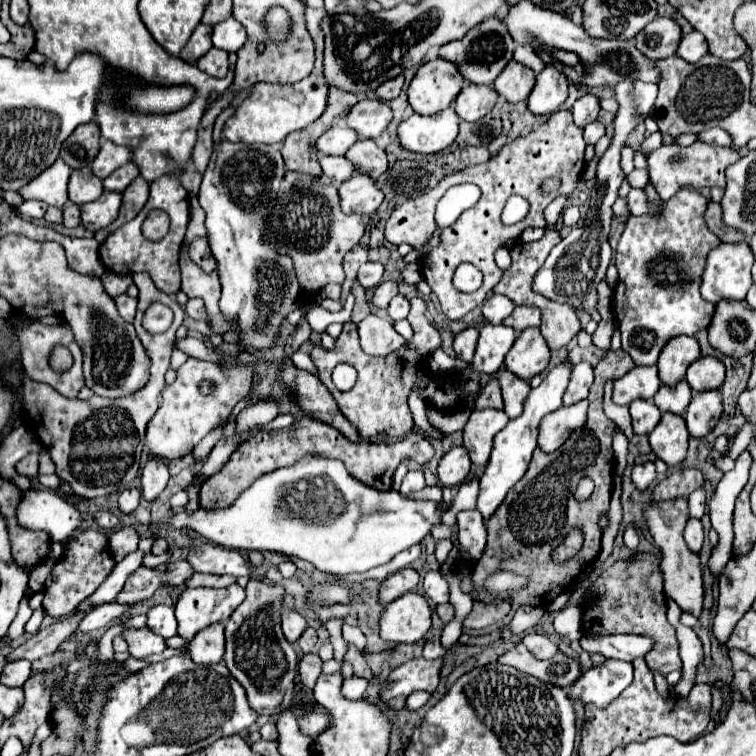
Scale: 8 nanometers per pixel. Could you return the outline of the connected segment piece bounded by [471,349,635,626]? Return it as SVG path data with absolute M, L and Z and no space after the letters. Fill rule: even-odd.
M619 349L609 351L605 359L595 367L595 383L589 393L589 413L587 423L583 429L577 429L555 453L543 453L539 447L533 453L531 465L527 473L511 487L505 501L497 511L485 521L487 527L487 545L483 557L479 559L477 567L473 569L473 585L477 593L489 597L491 593L485 589L485 579L499 569L515 571L517 575L527 577L527 587L513 593L510 613L502 620L503 626L508 625L519 605L533 605L543 607L549 605L559 593L563 593L575 579L593 565L601 551L601 529L599 519L603 513L609 511L609 497L611 497L611 481L615 469L615 457L611 449L611 441L615 435L617 425L605 417L603 413L603 385L607 379L619 379L627 371L631 371L635 363L631 357ZM583 477L591 477L595 481L595 491L587 501L577 501L573 491ZM577 525L583 527L583 547L573 557L573 567L563 567L555 563L551 553L555 547L563 543L567 533ZM501 557L509 557L503 561Z

